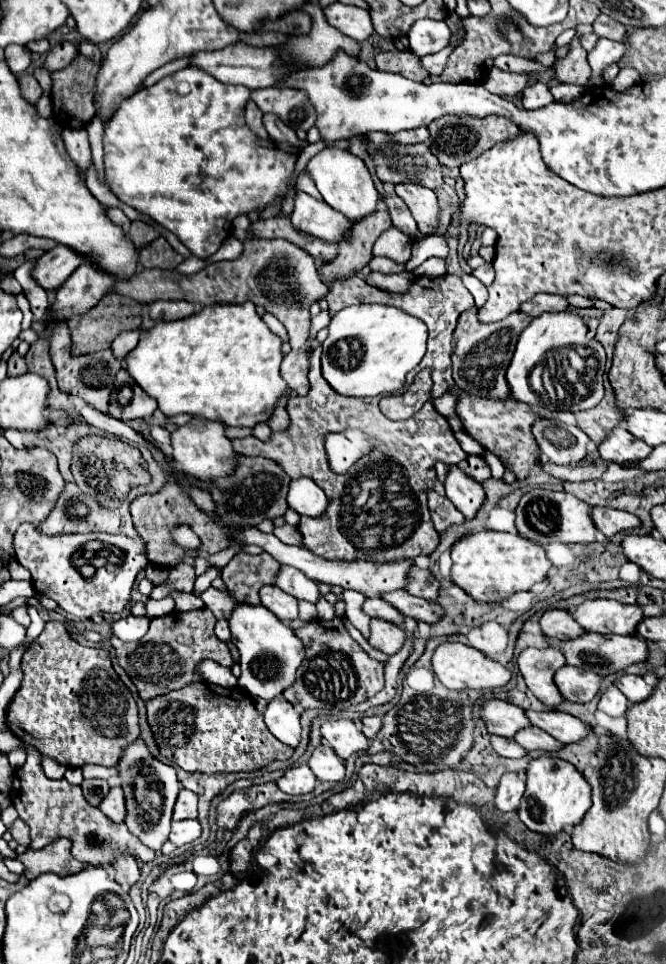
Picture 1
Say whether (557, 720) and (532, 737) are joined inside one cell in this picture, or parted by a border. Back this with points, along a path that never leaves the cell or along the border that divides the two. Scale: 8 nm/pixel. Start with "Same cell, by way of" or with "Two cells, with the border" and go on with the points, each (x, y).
Two cells, with the border (531, 726), (546, 731), (557, 741), (564, 744)

